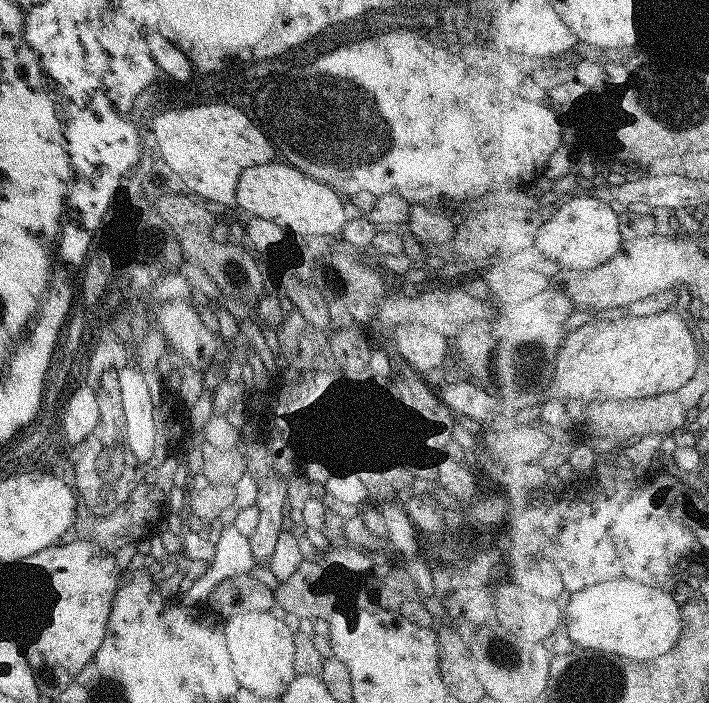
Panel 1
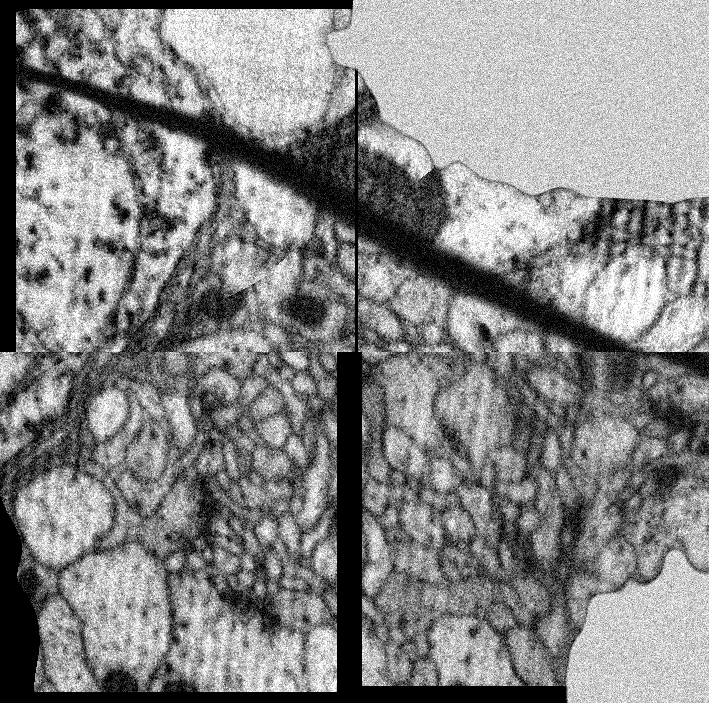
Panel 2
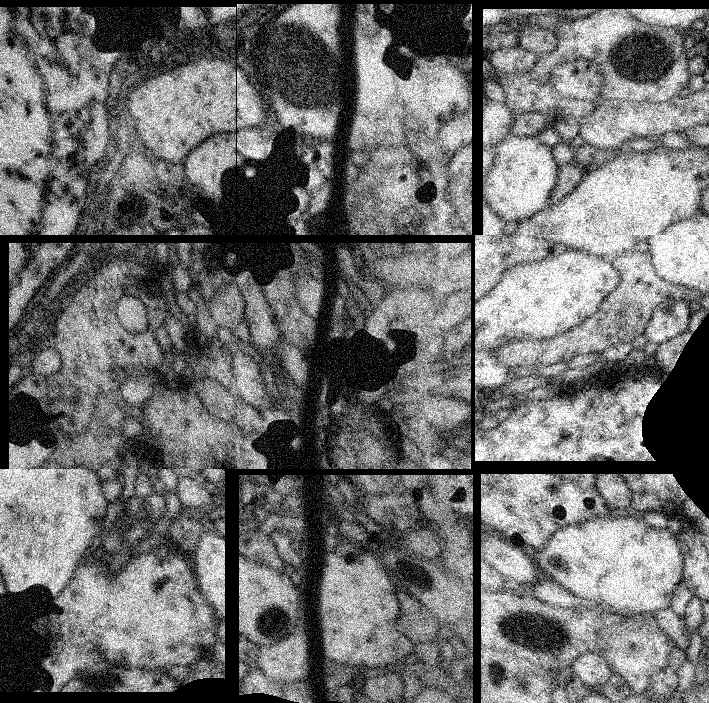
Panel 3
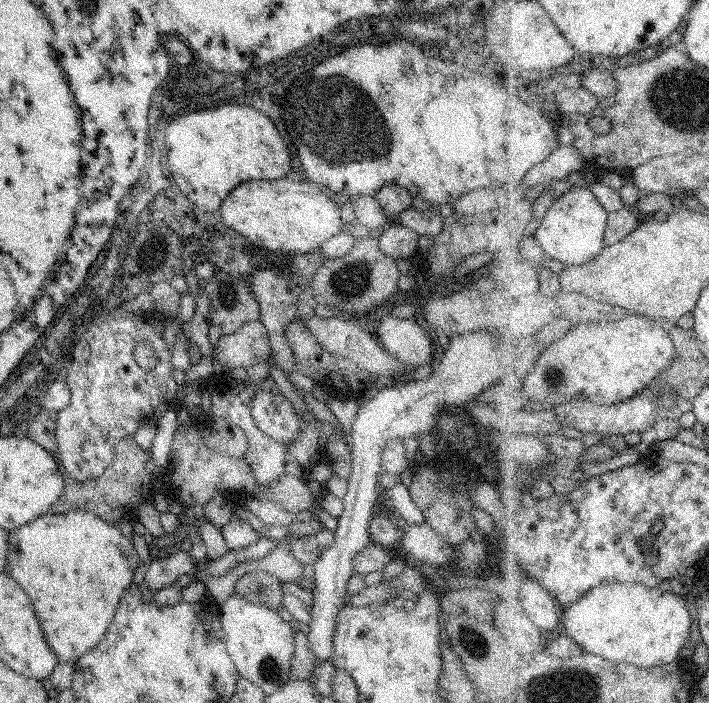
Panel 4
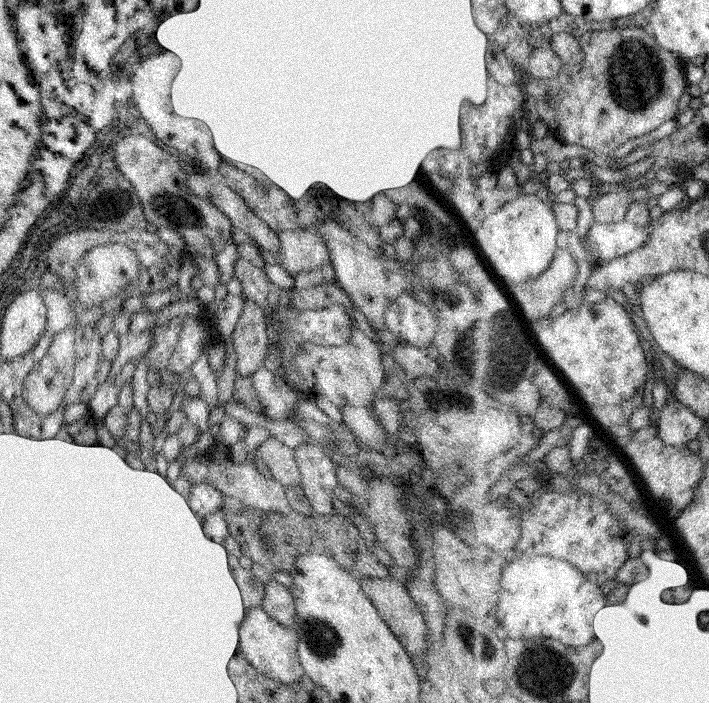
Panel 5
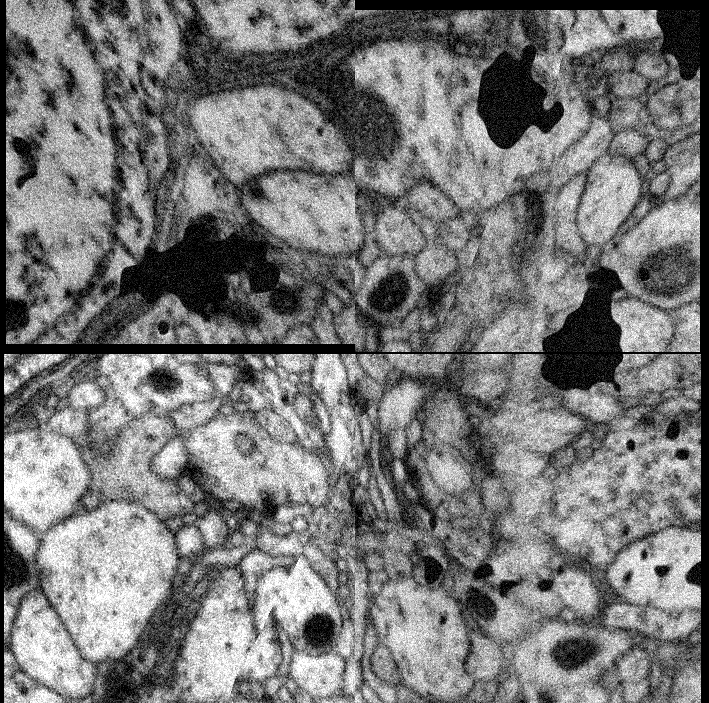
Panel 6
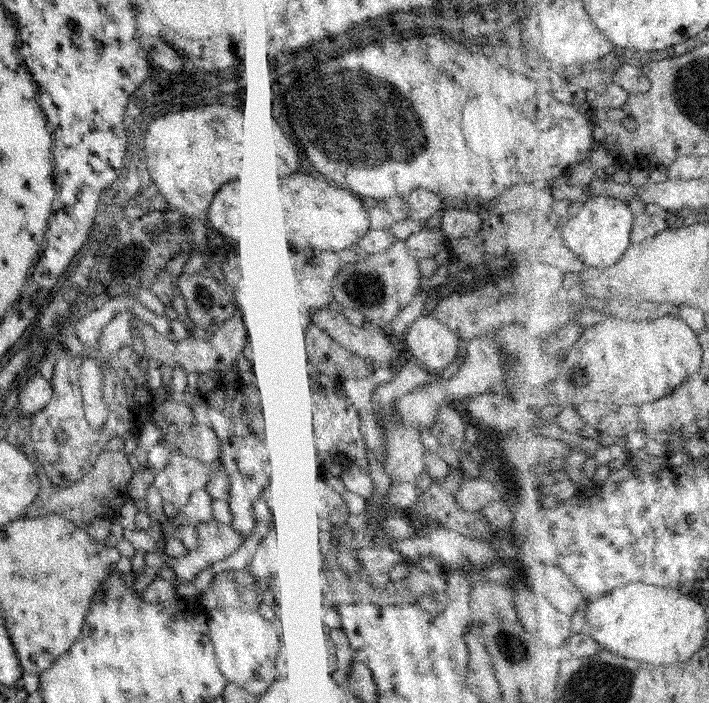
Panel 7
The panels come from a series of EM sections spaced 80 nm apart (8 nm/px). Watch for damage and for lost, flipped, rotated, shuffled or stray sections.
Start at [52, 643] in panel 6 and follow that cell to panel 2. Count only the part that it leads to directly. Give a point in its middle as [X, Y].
[65, 665]

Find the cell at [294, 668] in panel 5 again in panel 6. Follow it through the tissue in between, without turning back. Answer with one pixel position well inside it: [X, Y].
[313, 675]

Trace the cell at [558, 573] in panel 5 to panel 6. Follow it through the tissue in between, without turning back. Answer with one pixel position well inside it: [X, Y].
[678, 570]

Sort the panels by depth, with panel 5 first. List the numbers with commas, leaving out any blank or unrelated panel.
5, 2, 1, 7, 4, 3, 6

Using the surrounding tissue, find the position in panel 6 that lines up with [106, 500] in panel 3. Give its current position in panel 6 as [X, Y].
[176, 553]

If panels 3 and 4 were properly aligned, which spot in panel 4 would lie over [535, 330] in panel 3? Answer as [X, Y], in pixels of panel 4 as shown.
[594, 393]

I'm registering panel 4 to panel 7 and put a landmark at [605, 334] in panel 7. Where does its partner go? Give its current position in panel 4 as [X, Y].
[583, 335]

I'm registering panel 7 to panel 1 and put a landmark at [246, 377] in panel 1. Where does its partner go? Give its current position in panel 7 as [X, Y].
[210, 375]

